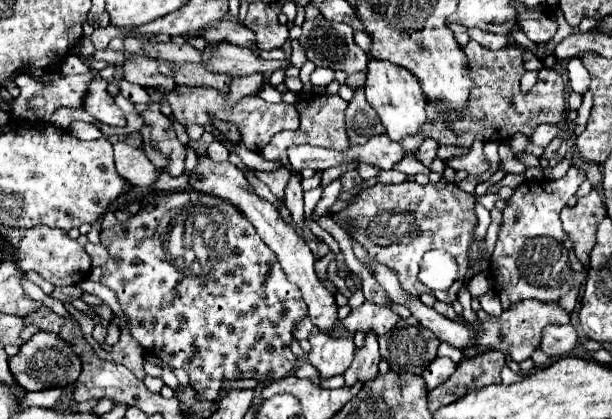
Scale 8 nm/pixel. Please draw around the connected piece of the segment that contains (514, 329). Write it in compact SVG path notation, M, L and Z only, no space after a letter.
M525 300L525 302L519 302L517 306L513 306L511 310L505 310L499 318L495 316L489 316L485 314L483 310L477 312L477 320L479 324L485 328L483 334L477 332L477 328L473 326L475 334L477 334L477 348L469 348L465 350L465 356L475 356L475 354L481 354L481 352L487 352L487 350L499 350L499 352L505 352L505 354L511 354L511 358L515 362L523 362L527 360L533 350L539 346L541 342L541 332L547 324L569 324L571 322L571 314L567 310L563 310L559 306L559 302L553 302L553 304L545 304L541 300Z

